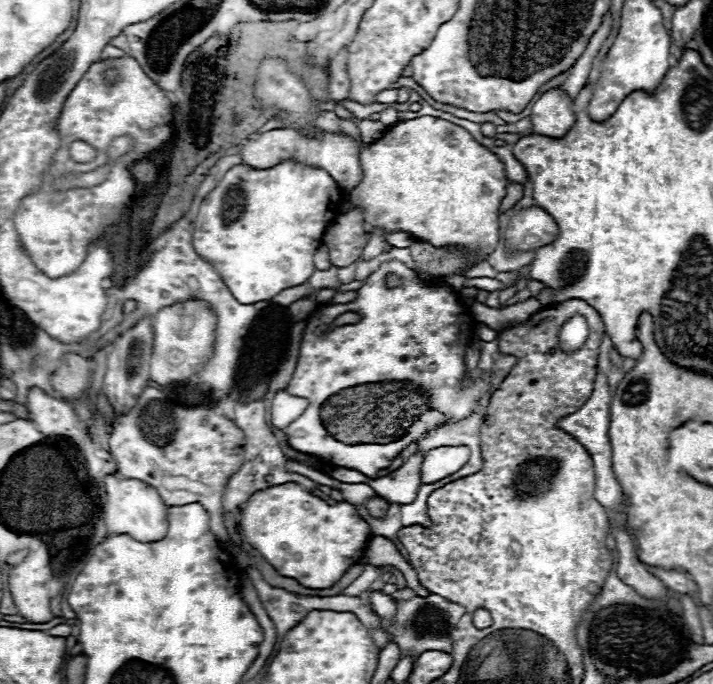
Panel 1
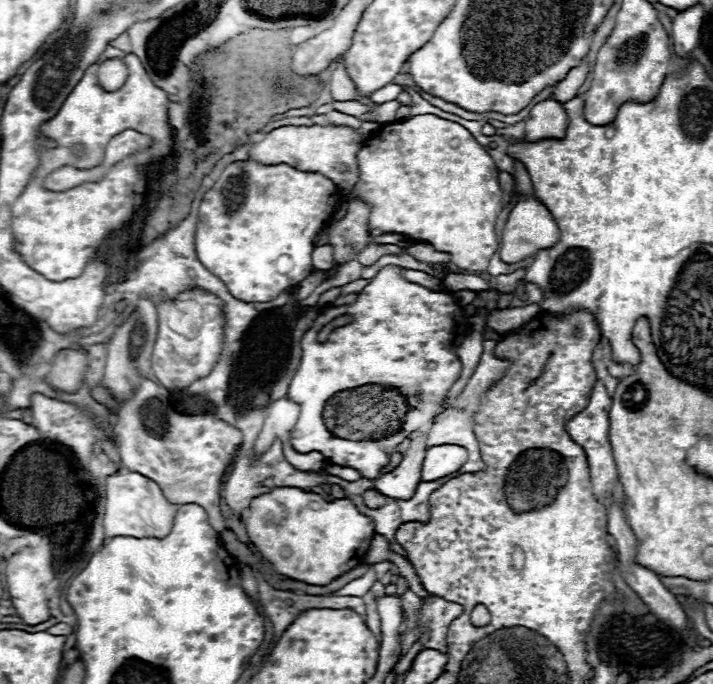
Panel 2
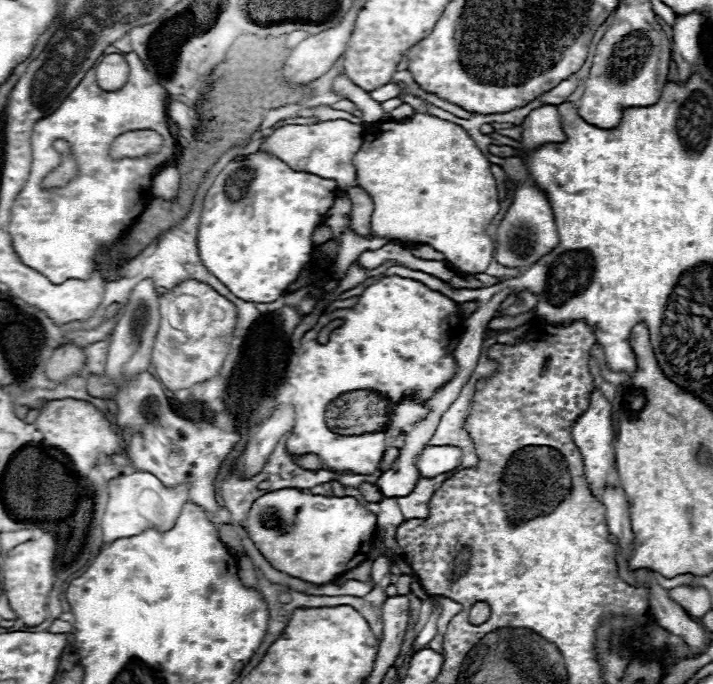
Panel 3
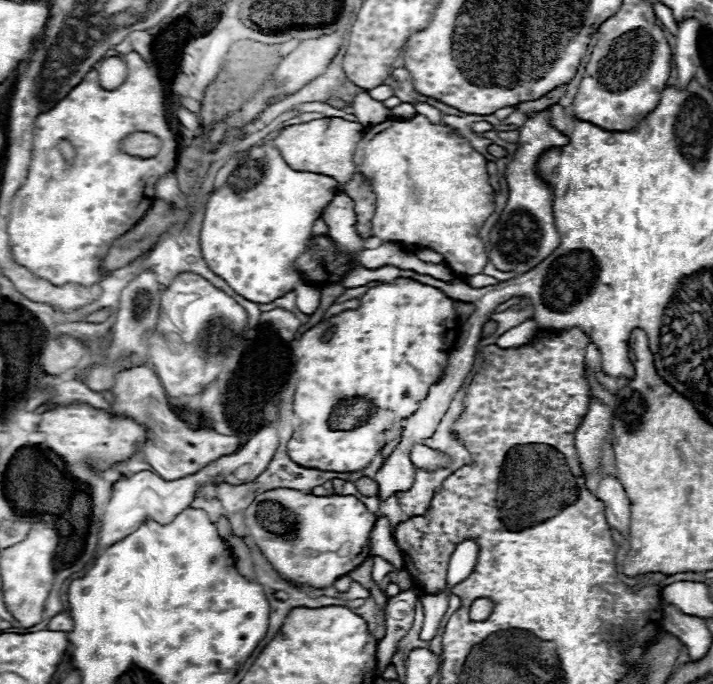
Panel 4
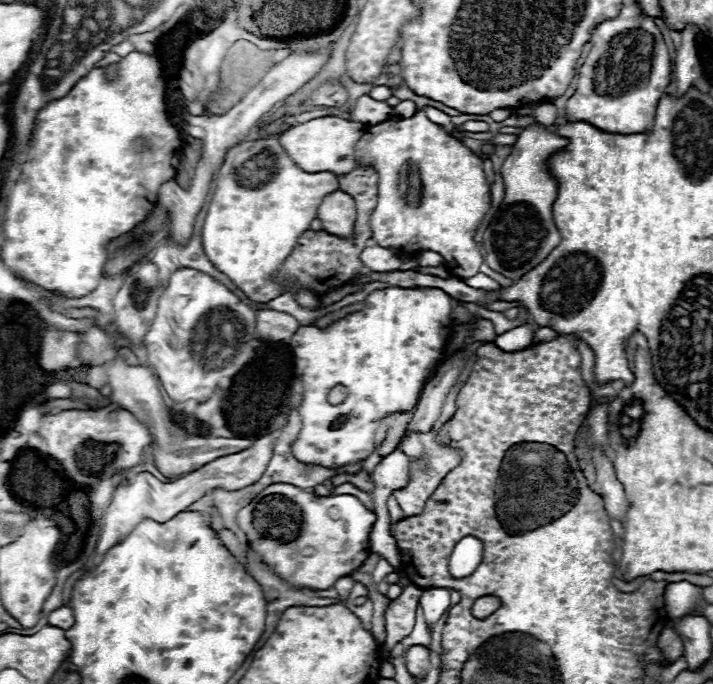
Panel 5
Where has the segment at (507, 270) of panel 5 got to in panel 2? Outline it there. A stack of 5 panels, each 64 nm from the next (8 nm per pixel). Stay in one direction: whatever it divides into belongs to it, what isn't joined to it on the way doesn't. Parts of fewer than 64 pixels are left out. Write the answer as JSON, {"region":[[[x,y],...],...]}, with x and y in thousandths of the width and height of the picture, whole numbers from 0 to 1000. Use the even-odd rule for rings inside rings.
{"region":[[[769,143],[757,152],[752,152],[743,164],[743,175],[738,175],[738,208],[755,208],[755,205],[788,205],[794,193],[794,164],[788,161],[788,152]],[[729,287],[727,298],[718,304],[710,330],[704,336],[704,351],[701,351],[701,377],[710,386],[721,386],[738,377],[749,377],[757,365],[771,363],[783,354],[785,348],[785,336],[774,319],[774,313],[769,310],[769,304],[752,292],[749,287]]]}

